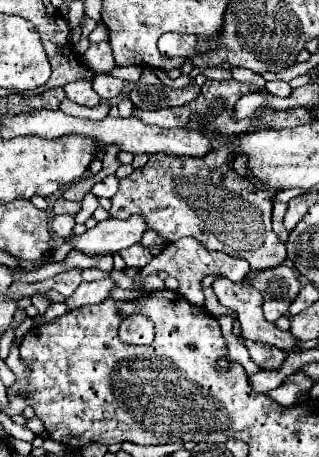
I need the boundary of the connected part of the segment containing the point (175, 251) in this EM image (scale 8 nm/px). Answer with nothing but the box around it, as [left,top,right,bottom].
[133,237,251,307]

